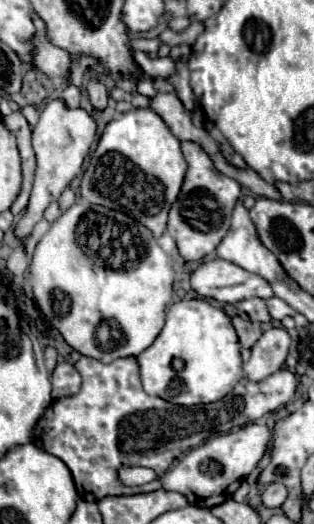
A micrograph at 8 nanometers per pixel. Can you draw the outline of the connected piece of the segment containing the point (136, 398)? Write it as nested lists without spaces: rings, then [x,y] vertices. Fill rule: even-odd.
[[[81,357],[75,369],[83,377],[81,391],[73,397],[53,401],[35,427],[33,443],[47,453],[59,457],[71,471],[77,493],[85,501],[99,501],[109,495],[137,495],[161,489],[161,481],[151,481],[141,487],[125,487],[117,479],[119,465],[143,465],[157,471],[161,477],[173,459],[183,451],[203,443],[211,435],[227,433],[233,427],[243,427],[293,399],[297,377],[289,369],[279,369],[259,383],[241,379],[237,387],[223,399],[209,405],[183,407],[151,397],[139,381],[139,365],[135,357],[119,357],[111,363]]]

